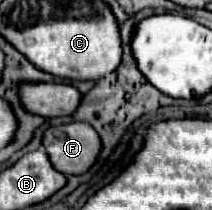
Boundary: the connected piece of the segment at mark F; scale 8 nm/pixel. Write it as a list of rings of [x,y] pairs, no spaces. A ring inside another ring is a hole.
[[[88,123],[52,125],[44,133],[44,147],[52,165],[64,175],[86,173],[102,151],[102,139]]]

